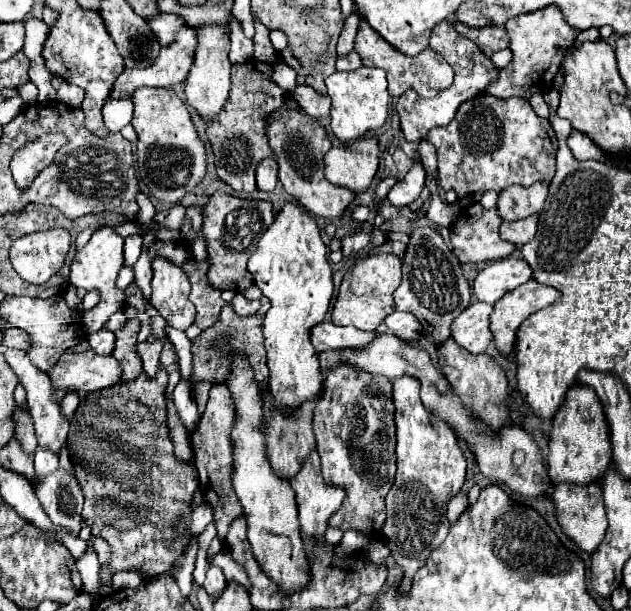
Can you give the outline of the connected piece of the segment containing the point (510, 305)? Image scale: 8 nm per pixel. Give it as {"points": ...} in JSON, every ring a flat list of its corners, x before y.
{"points":[[534,278,506,294,506,298,500,298,500,302,494,304,494,312,490,316,490,330,498,350,502,354,510,354,514,350,518,326,530,314,554,304,558,298,560,292,556,288,540,284]]}

